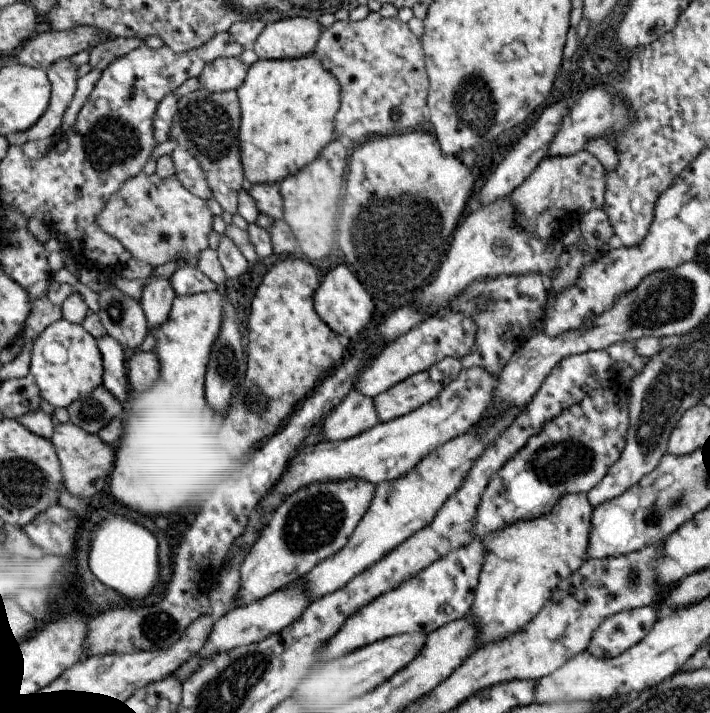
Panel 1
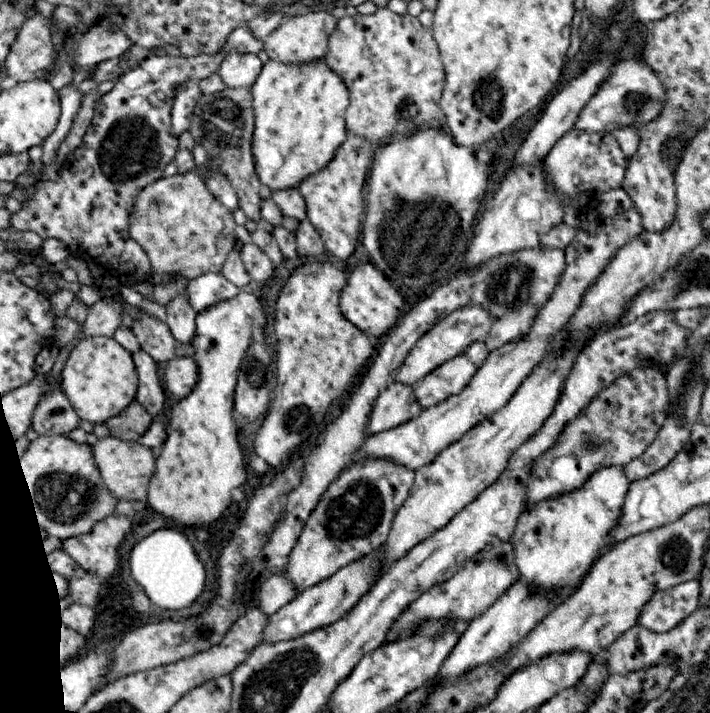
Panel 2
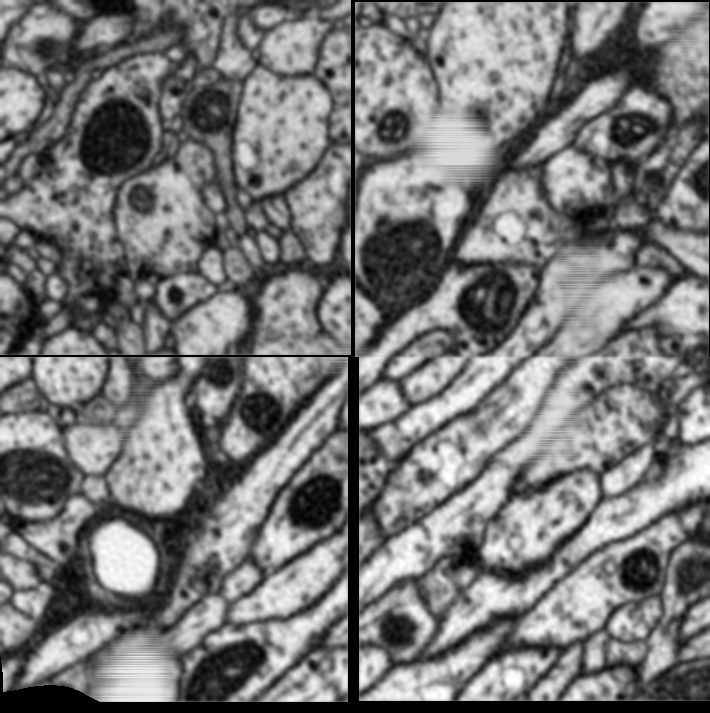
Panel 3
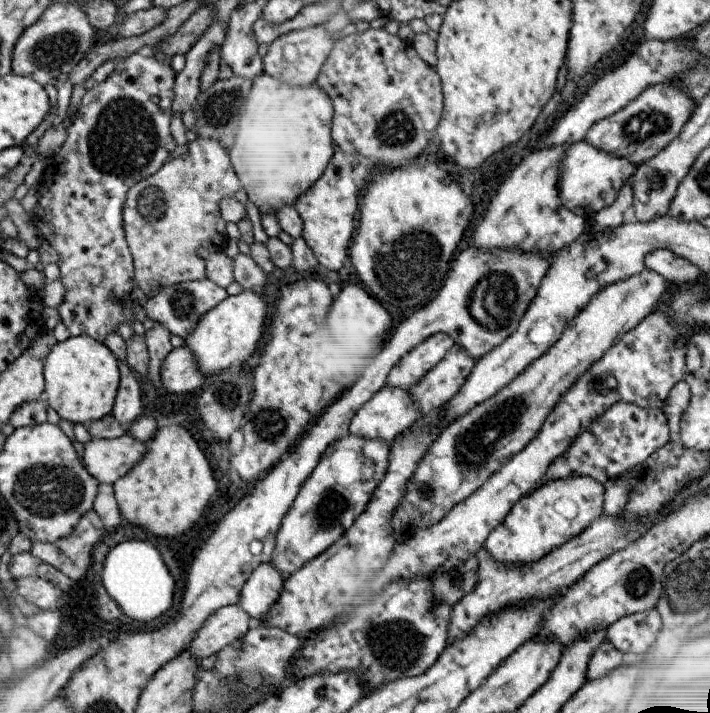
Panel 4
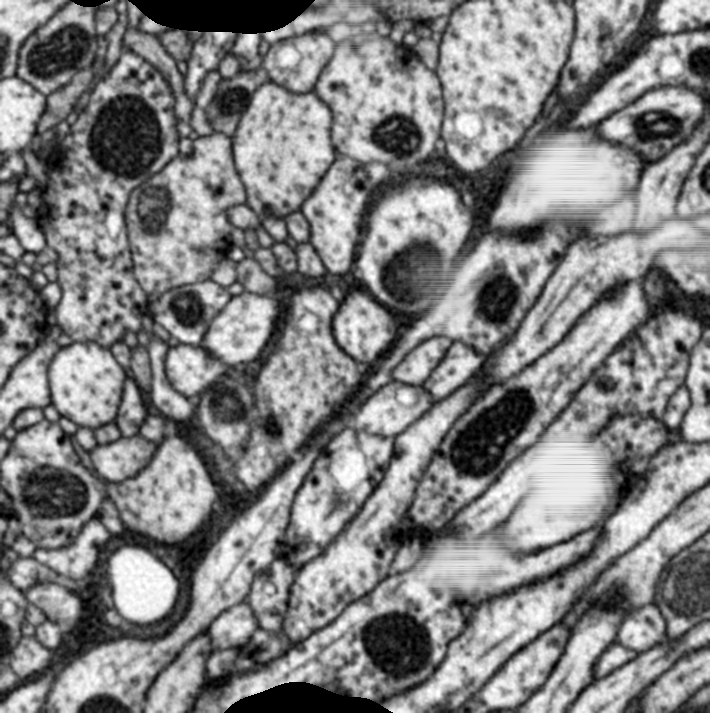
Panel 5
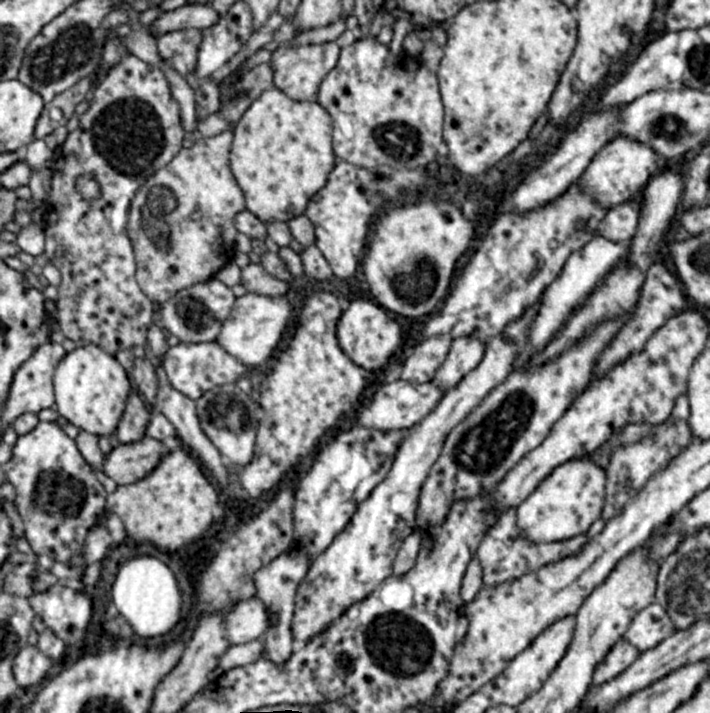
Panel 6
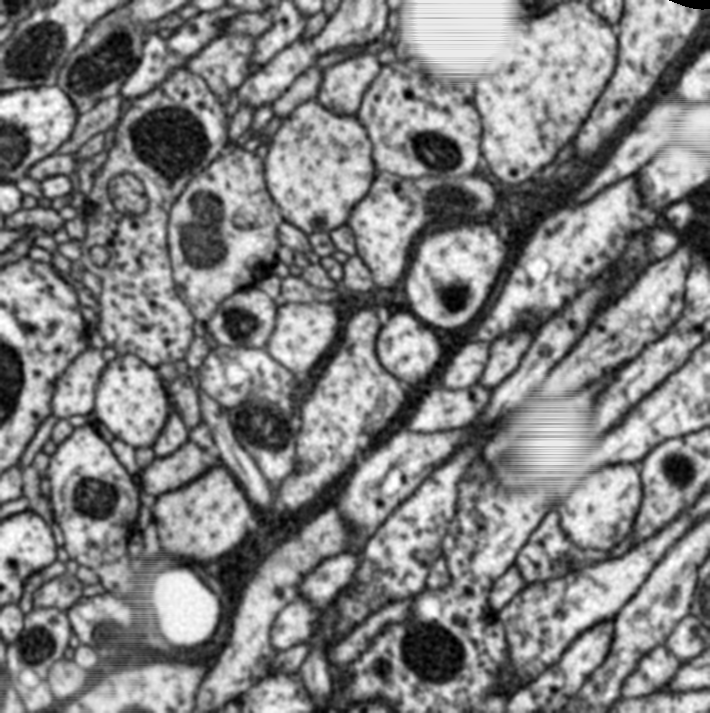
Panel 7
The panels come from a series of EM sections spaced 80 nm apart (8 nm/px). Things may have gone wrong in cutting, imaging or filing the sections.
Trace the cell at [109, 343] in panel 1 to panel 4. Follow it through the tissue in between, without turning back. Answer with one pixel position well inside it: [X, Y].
[127, 407]

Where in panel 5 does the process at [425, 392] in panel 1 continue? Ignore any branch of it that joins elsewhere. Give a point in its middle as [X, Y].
[461, 361]

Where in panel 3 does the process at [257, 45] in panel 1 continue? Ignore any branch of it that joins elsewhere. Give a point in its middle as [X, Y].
[291, 49]

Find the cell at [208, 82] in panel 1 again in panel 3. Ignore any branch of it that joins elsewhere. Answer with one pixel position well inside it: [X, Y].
[234, 61]

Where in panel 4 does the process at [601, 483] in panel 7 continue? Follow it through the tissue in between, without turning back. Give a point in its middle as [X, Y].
[561, 510]

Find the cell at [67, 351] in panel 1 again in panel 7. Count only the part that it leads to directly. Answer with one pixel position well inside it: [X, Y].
[128, 399]

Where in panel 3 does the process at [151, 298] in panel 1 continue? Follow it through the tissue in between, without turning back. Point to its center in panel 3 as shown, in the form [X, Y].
[155, 329]

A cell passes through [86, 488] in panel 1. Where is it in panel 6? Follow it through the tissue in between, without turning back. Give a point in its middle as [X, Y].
[128, 463]

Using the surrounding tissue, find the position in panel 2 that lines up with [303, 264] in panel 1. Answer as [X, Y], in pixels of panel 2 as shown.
[324, 259]

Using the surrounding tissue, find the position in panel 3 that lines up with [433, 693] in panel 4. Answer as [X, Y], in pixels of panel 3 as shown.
[437, 680]

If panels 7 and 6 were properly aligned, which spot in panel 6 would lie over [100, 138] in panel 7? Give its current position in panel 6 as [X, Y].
[62, 133]

